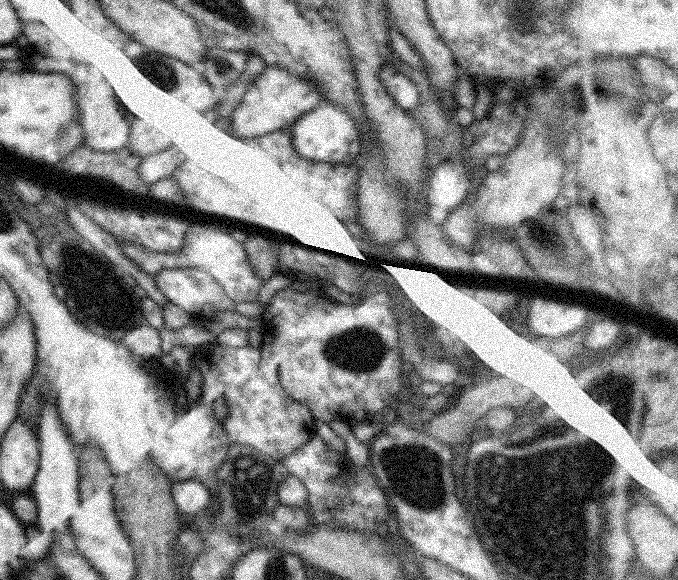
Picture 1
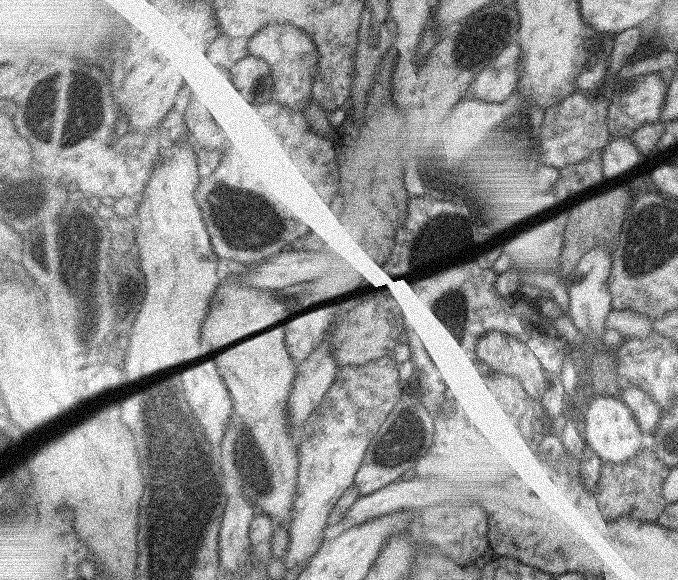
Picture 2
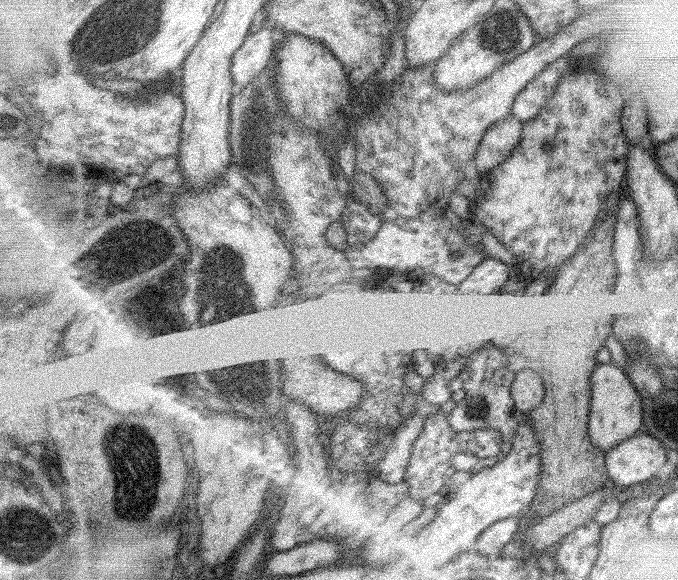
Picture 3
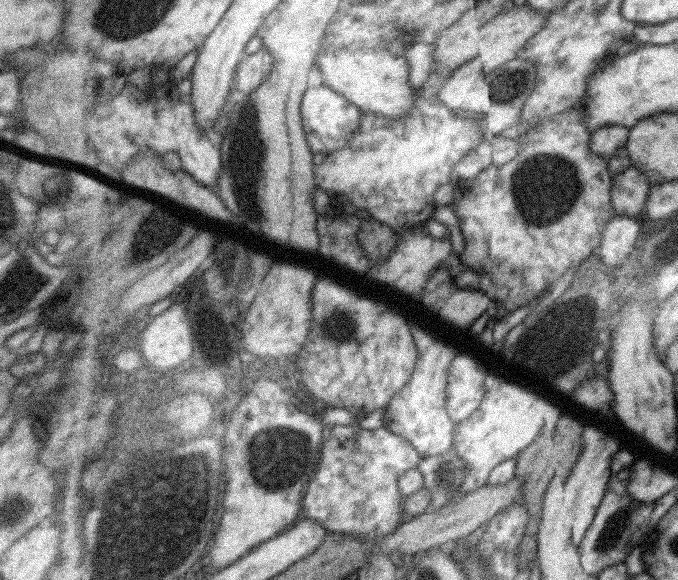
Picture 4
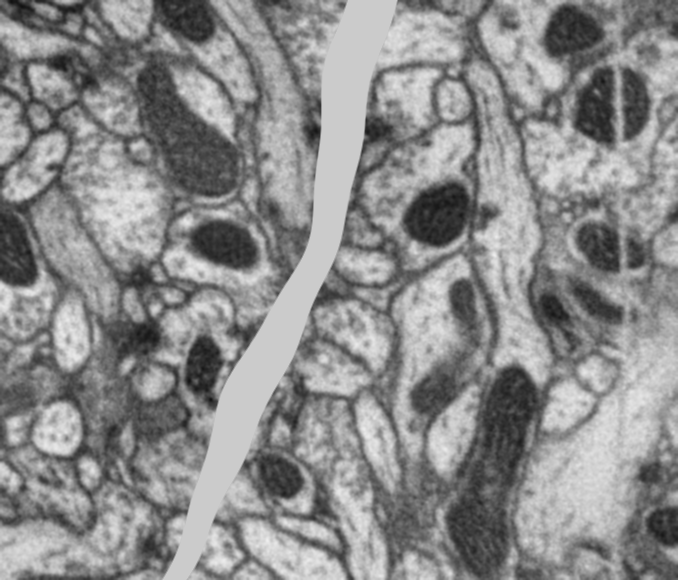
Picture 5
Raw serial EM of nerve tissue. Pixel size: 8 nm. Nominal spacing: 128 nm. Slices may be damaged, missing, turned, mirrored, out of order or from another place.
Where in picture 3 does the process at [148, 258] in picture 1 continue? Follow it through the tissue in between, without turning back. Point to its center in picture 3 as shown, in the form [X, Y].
[418, 246]

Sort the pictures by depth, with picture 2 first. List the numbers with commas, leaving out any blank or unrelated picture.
2, 5, 3, 4, 1

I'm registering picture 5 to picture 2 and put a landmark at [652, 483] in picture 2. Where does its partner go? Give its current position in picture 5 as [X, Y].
[29, 472]

